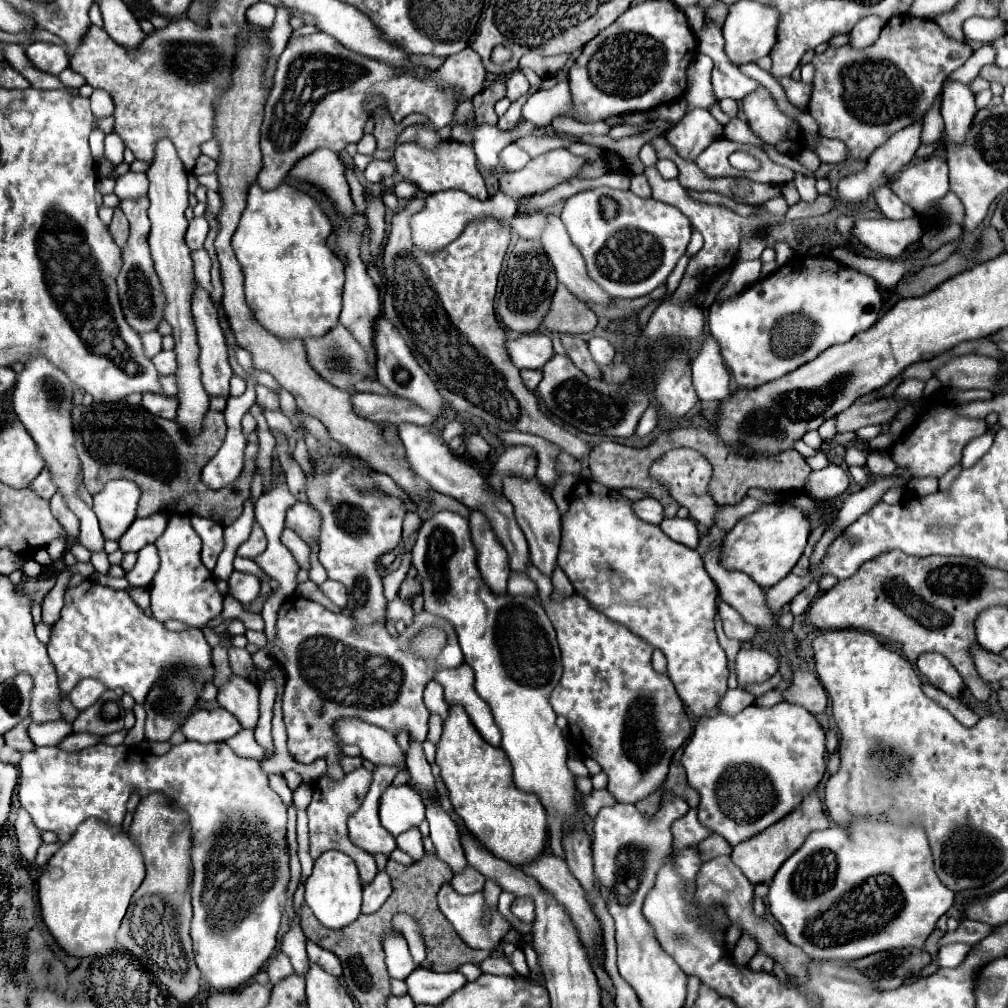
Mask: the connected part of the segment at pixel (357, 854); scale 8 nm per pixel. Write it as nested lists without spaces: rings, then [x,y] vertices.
[[[364,766],[348,772],[344,778],[340,780],[330,780],[330,778],[320,778],[314,782],[314,793],[312,800],[308,806],[308,829],[309,829],[309,848],[310,856],[316,860],[320,854],[324,854],[326,850],[342,850],[346,852],[358,866],[360,872],[360,880],[372,882],[376,876],[376,862],[374,856],[370,856],[368,852],[364,852],[361,848],[354,846],[348,838],[348,830],[342,824],[342,814],[353,814],[362,803],[364,796],[368,792],[368,784],[372,782],[372,772]]]

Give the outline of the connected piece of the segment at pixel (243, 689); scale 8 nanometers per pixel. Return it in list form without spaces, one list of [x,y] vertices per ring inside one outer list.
[[[234,676],[228,684],[224,684],[218,692],[218,704],[234,714],[242,728],[256,728],[258,722],[258,686],[250,680]]]

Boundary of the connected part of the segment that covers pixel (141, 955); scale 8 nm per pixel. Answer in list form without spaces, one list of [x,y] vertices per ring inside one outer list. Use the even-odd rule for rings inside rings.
[[[152,794],[140,802],[130,826],[130,834],[144,856],[146,878],[132,896],[132,904],[124,916],[124,924],[118,930],[118,944],[134,958],[138,958],[158,978],[158,982],[168,988],[168,992],[176,1000],[190,1002],[200,990],[202,976],[194,962],[190,938],[192,838],[188,828],[188,816],[172,808],[168,800],[164,800],[164,796]]]

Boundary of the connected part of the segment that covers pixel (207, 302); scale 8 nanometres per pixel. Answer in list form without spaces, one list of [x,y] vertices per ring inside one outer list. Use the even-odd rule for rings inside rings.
[[[200,286],[194,290],[192,298],[192,312],[198,328],[198,346],[200,346],[200,368],[202,368],[202,384],[210,396],[230,396],[230,378],[232,378],[232,368],[228,364],[228,352],[226,352],[226,342],[224,342],[224,330],[218,320],[218,310],[214,308],[210,294],[204,292]]]

